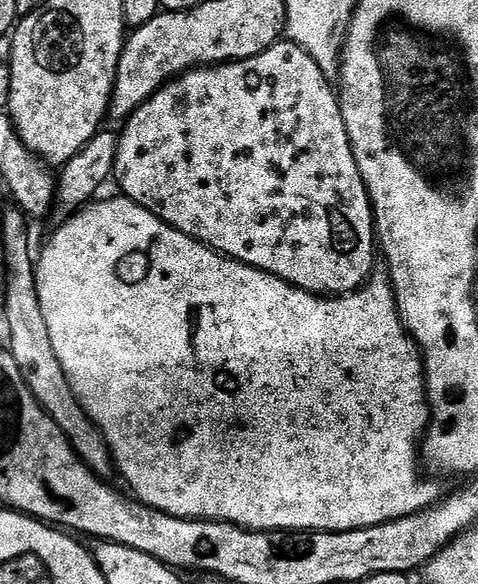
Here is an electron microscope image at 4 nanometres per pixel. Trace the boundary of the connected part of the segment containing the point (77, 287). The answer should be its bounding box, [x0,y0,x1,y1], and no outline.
[36,194,442,532]

